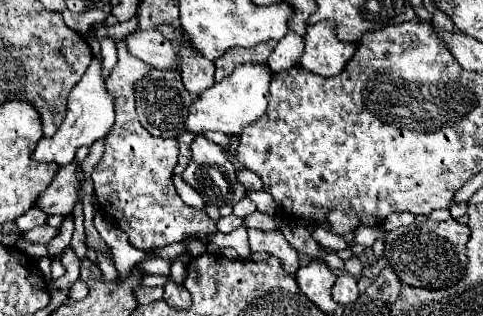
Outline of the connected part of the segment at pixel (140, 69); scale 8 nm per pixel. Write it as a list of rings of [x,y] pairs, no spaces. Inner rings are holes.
[[[123,41],[117,43],[117,55],[119,61],[105,81],[107,91],[115,97],[115,123],[105,137],[105,153],[91,175],[97,201],[99,205],[109,205],[106,215],[127,233],[135,249],[145,251],[171,245],[183,241],[187,235],[197,235],[205,243],[207,235],[217,229],[215,221],[203,209],[185,205],[173,187],[173,167],[179,155],[177,139],[153,137],[141,127],[135,113],[135,81],[151,67],[129,55]]]

